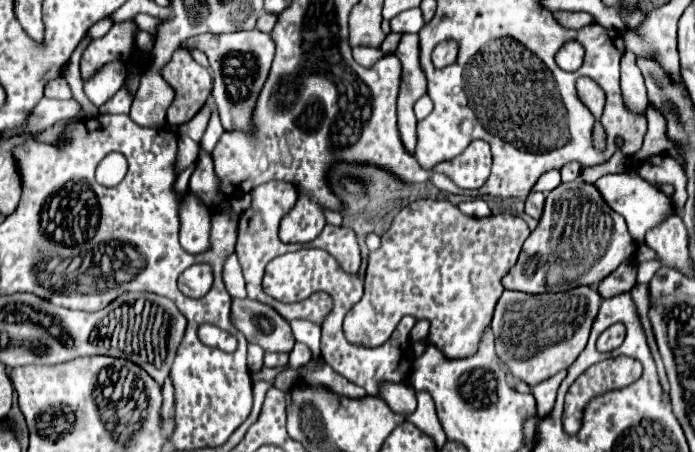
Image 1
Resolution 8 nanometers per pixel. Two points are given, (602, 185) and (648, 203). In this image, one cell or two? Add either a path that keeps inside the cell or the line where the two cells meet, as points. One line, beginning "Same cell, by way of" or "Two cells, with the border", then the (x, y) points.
Same cell, by way of (639, 186)

